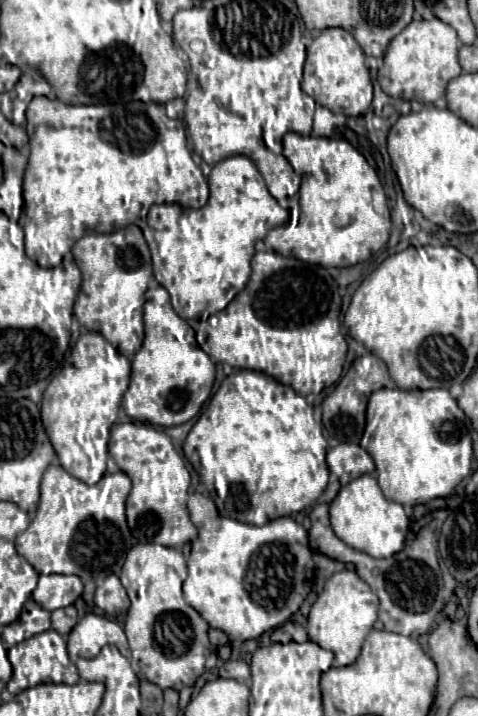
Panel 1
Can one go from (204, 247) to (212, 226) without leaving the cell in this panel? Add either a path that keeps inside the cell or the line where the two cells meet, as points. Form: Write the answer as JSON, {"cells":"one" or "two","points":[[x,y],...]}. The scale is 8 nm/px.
{"cells":"one","points":[[207,236]]}

